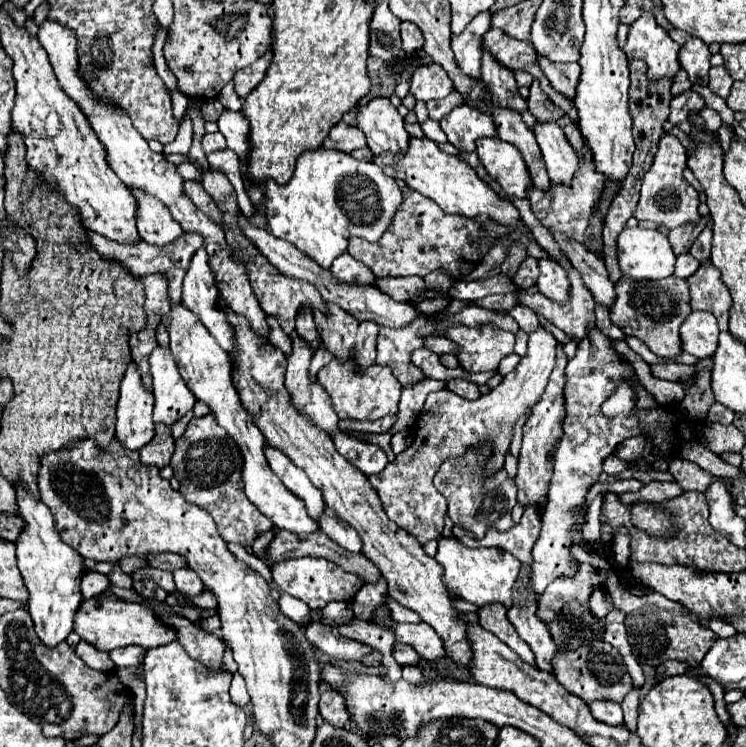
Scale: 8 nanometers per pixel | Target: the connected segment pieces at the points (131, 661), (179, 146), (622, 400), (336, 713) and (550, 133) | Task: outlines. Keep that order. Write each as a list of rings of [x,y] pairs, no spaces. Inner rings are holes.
[[[126,646],[126,648],[116,648],[114,652],[110,652],[112,662],[122,668],[122,666],[136,666],[142,662],[144,658],[144,648],[138,646]]]
[[[185,112],[184,116],[177,138],[173,142],[164,145],[163,154],[165,156],[172,153],[187,154],[191,148],[193,136],[192,122],[187,112]]]
[[[622,382],[618,386],[614,396],[610,396],[610,400],[606,400],[606,404],[602,404],[602,412],[608,416],[616,416],[620,412],[624,412],[624,414],[634,412],[634,390],[632,390],[630,382]]]
[[[324,690],[320,698],[320,714],[324,720],[330,720],[332,724],[346,726],[350,720],[350,712],[346,708],[346,700],[340,692]]]
[[[536,122],[534,136],[542,150],[548,174],[554,182],[572,180],[578,168],[578,154],[564,136],[564,130],[556,122]]]

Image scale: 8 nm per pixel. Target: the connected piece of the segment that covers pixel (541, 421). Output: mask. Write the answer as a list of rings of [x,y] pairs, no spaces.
[[[558,344],[558,358],[554,372],[550,376],[550,382],[538,400],[538,404],[532,408],[530,418],[524,424],[524,438],[518,454],[518,472],[516,472],[516,484],[518,484],[518,504],[528,506],[542,506],[546,502],[546,488],[550,482],[552,472],[552,460],[550,450],[556,444],[558,436],[562,436],[562,412],[564,412],[564,400],[562,400],[562,384],[564,384],[564,368],[568,364],[568,358],[562,352],[562,344]]]

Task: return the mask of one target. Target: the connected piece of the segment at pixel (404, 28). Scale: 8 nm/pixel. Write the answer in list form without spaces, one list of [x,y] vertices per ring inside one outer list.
[[[402,22],[400,24],[400,36],[402,36],[402,50],[406,54],[412,54],[412,52],[416,52],[416,50],[422,48],[424,36],[422,36],[422,32],[420,32],[420,28],[416,24]]]

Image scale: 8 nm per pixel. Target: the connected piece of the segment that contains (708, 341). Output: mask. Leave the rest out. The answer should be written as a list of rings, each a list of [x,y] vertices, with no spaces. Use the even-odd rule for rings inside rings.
[[[694,310],[686,324],[682,324],[684,352],[694,354],[698,358],[712,356],[718,348],[718,334],[720,328],[716,324],[716,318],[710,312]]]

